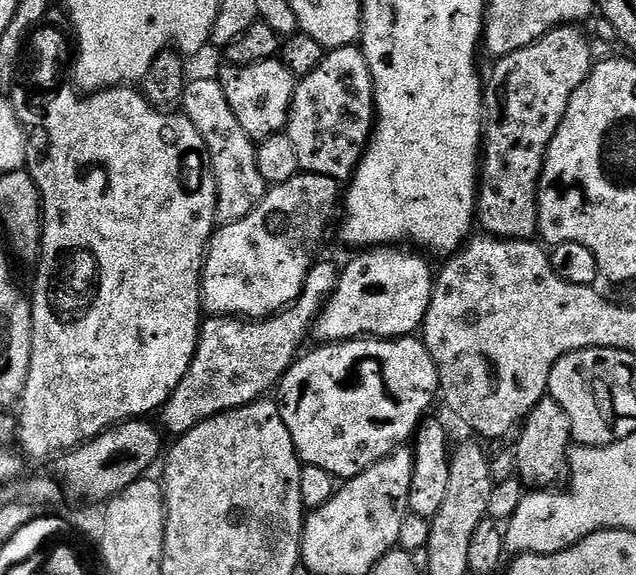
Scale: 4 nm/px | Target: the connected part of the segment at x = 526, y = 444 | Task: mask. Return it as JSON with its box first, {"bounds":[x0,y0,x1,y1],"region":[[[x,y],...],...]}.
{"bounds":[515,395,572,491],"region":[[[550,395],[541,398],[537,407],[522,422],[518,430],[519,442],[516,443],[515,461],[519,464],[517,470],[524,486],[534,487],[539,491],[547,491],[569,473],[569,450],[572,448],[571,424],[561,407]]]}

